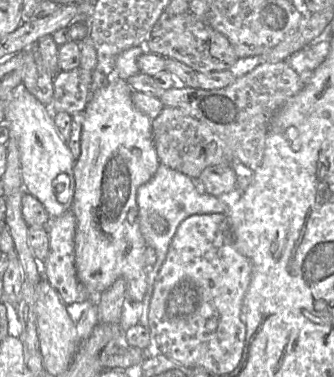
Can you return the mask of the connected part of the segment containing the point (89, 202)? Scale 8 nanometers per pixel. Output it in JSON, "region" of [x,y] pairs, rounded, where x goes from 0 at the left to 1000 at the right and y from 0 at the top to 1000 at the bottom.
{"region":[[[341,204],[284,247],[246,300],[243,406],[219,446],[225,509],[213,560],[228,578],[222,647],[231,732],[272,790],[290,790],[353,737],[371,737],[380,751],[377,788],[425,801],[443,759],[431,714],[431,671],[443,653],[416,599],[410,504],[461,467],[482,430],[461,382],[455,316],[401,281],[395,244],[380,212]]]}

